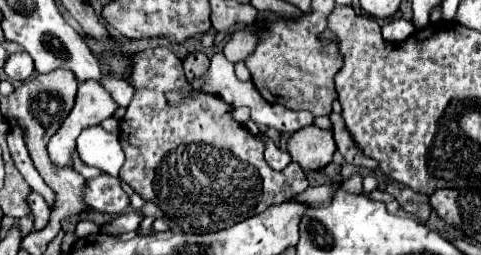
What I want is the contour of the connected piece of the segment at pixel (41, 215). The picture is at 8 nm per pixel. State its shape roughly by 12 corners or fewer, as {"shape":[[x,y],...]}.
{"shape":[[31,192],[29,204],[35,216],[35,230],[43,230],[51,214],[37,192]]}

